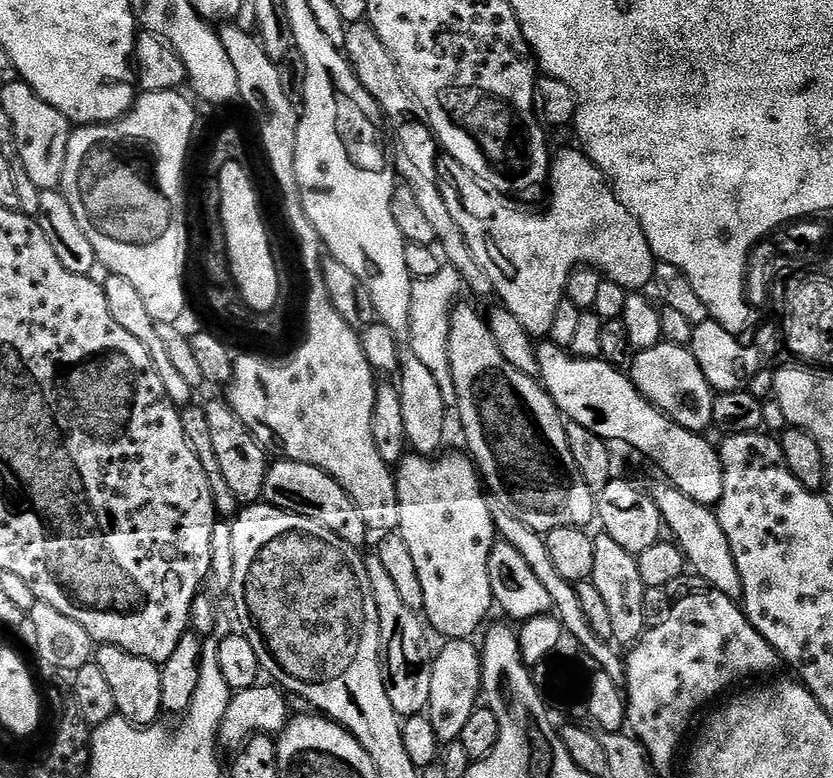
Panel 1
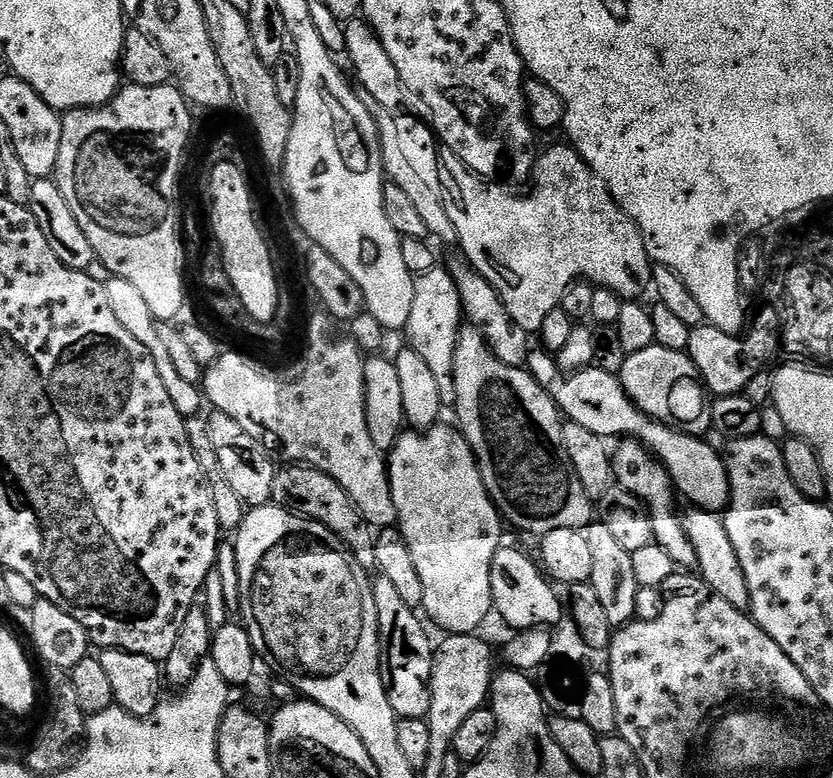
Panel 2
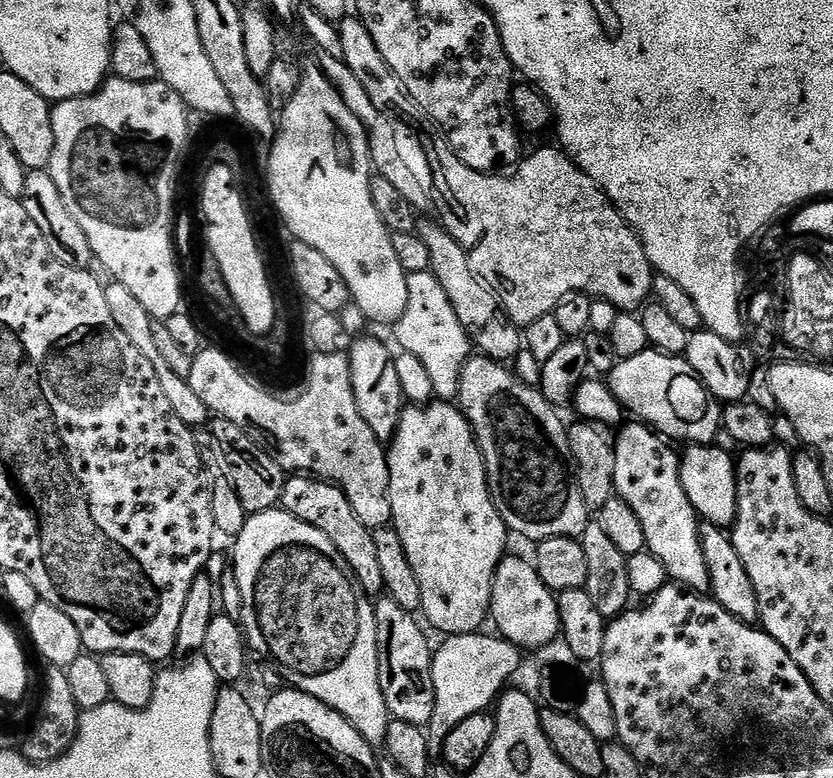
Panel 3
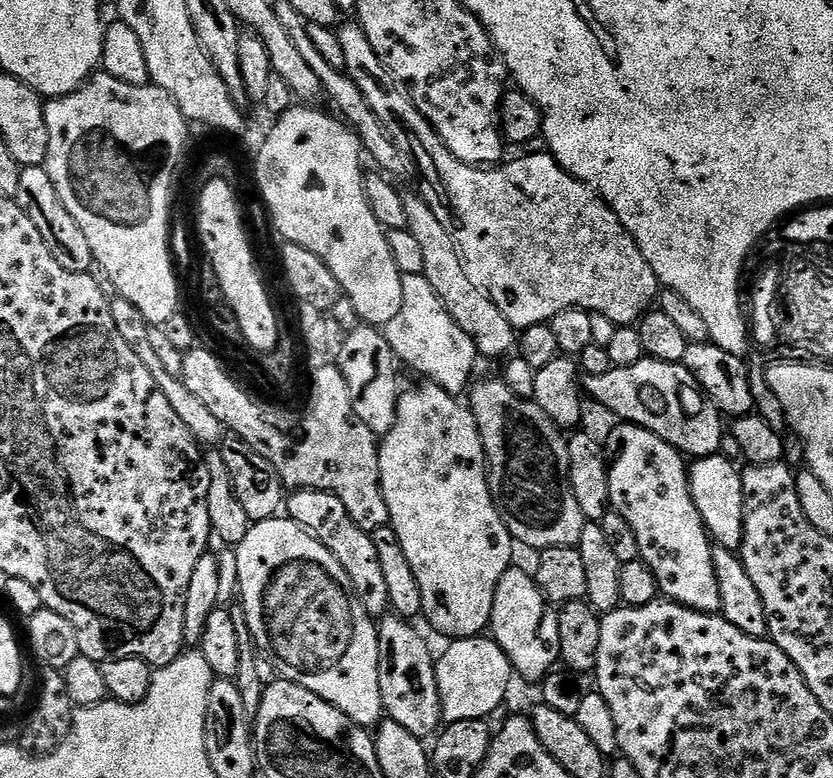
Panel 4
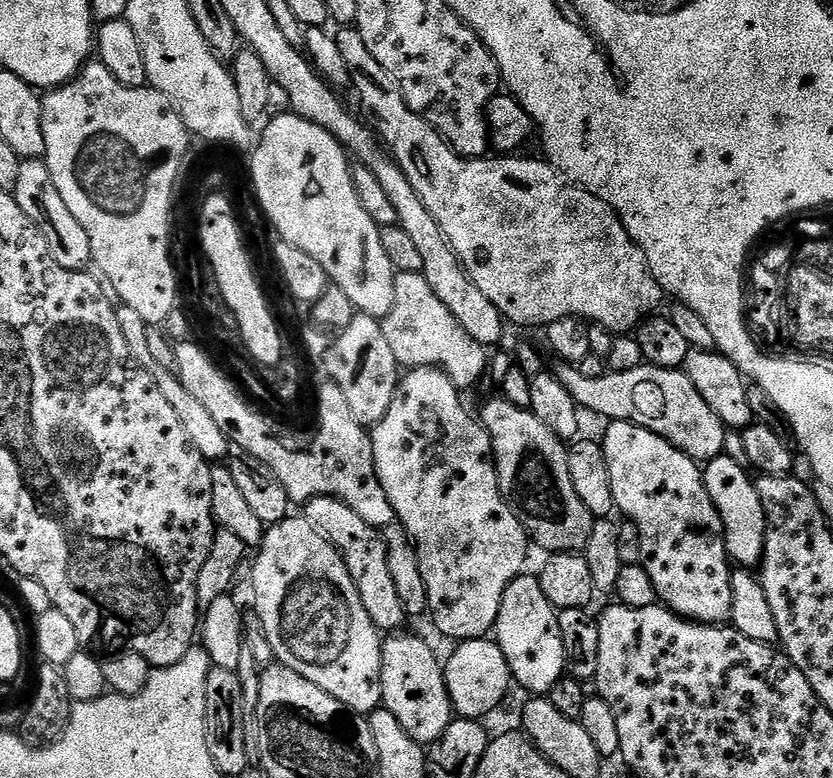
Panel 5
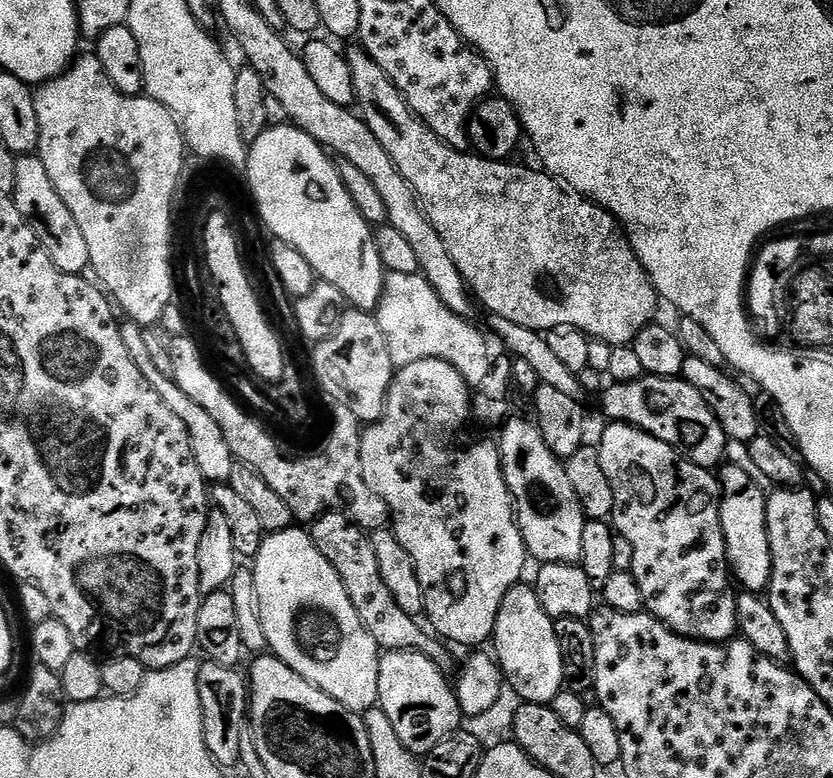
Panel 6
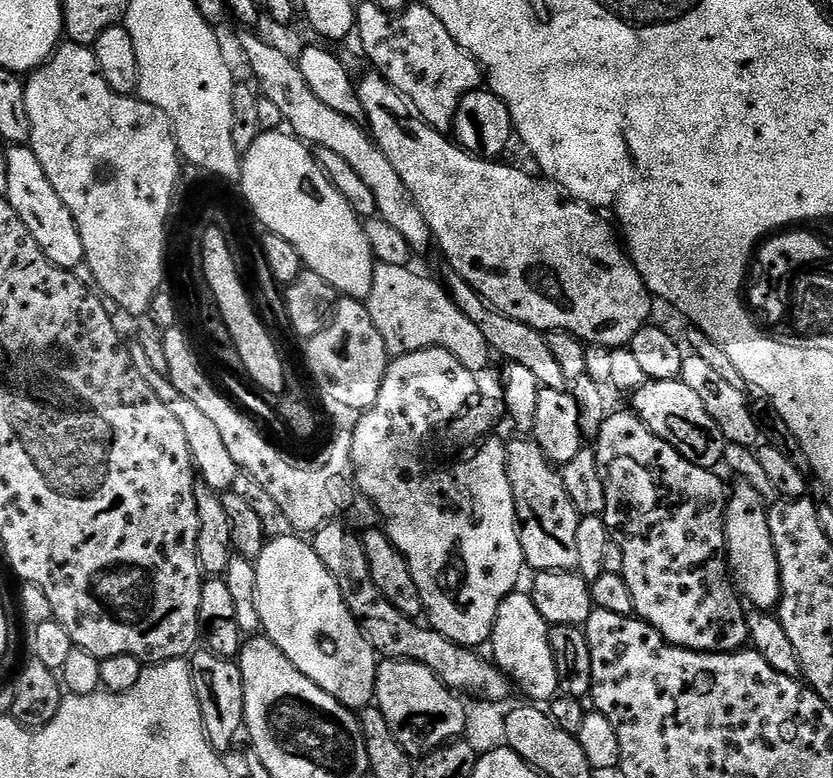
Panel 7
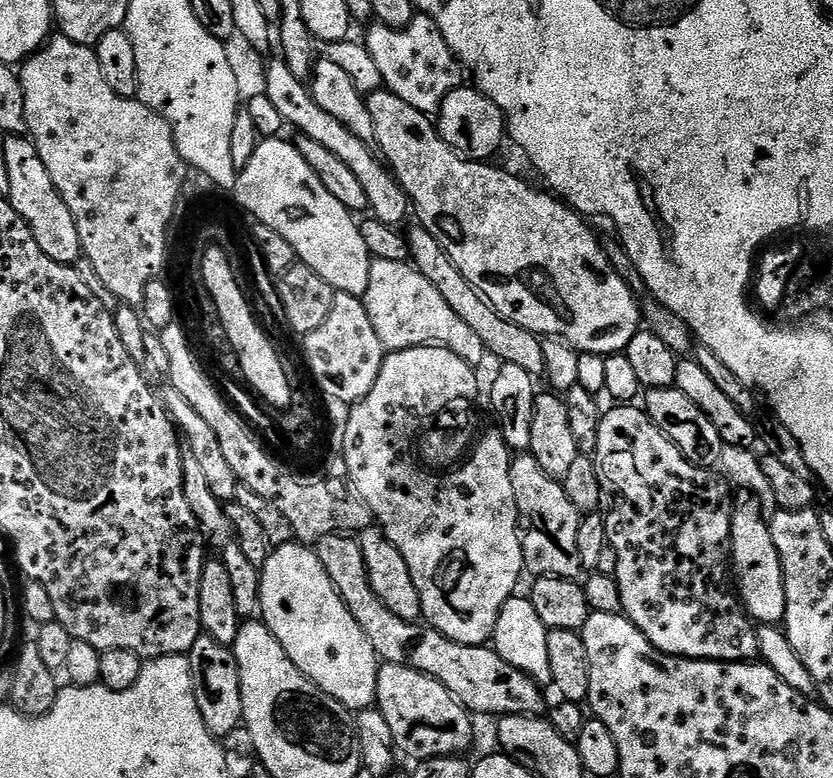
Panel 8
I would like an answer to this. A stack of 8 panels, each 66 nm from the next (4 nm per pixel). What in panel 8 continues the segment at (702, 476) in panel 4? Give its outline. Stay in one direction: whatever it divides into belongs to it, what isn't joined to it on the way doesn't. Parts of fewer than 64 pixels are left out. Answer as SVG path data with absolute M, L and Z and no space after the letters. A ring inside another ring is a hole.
M737 491L734 496L732 510L732 547L730 549L730 568L734 573L734 584L744 605L744 611L753 621L761 625L779 625L786 614L786 586L784 571L778 550L774 546L774 538L768 529L769 521L761 512L760 504L751 492Z

